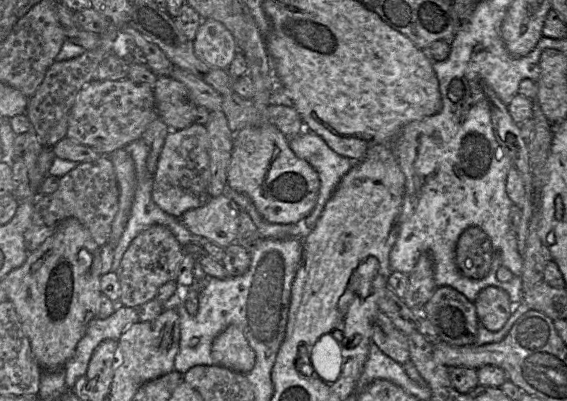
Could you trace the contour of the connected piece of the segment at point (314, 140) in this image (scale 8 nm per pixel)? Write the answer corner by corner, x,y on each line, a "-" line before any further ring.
306,129
290,139
288,144
297,158
306,161
316,171
320,182
314,209
298,222
302,231
309,233
314,229
327,201
354,162
336,154
321,137

